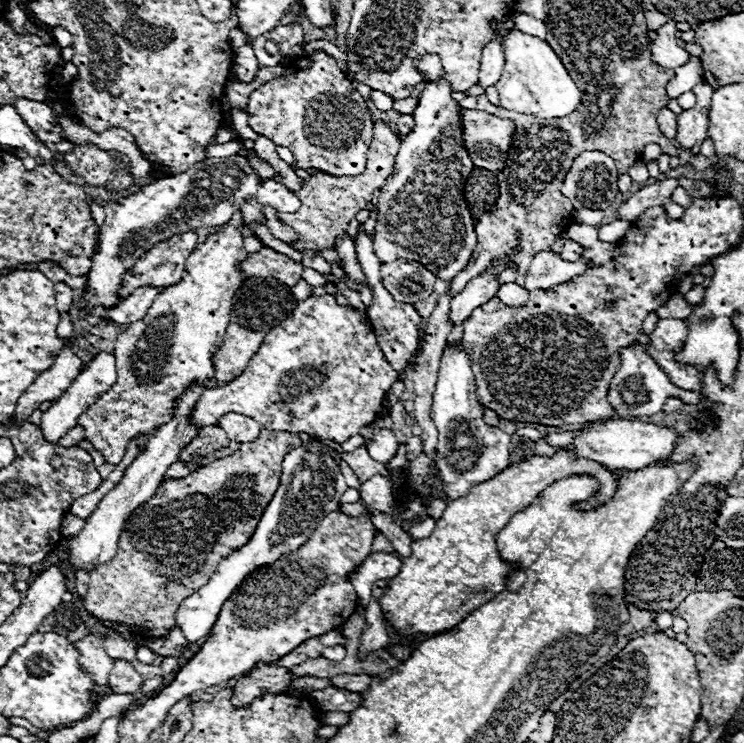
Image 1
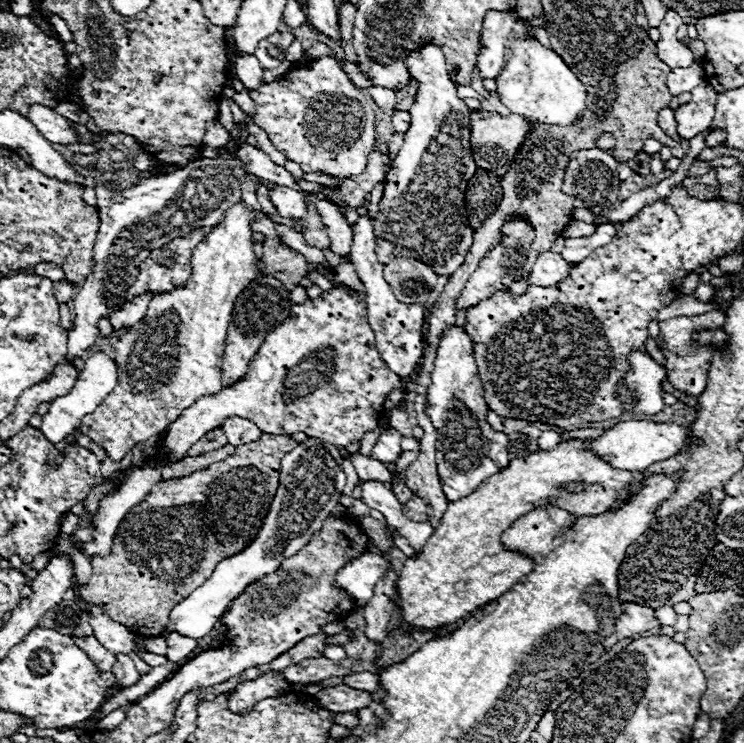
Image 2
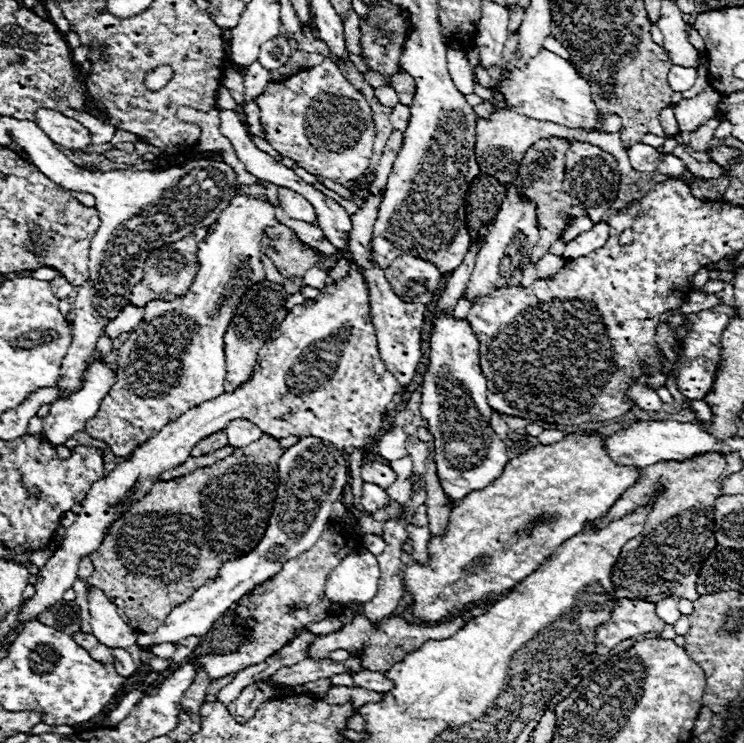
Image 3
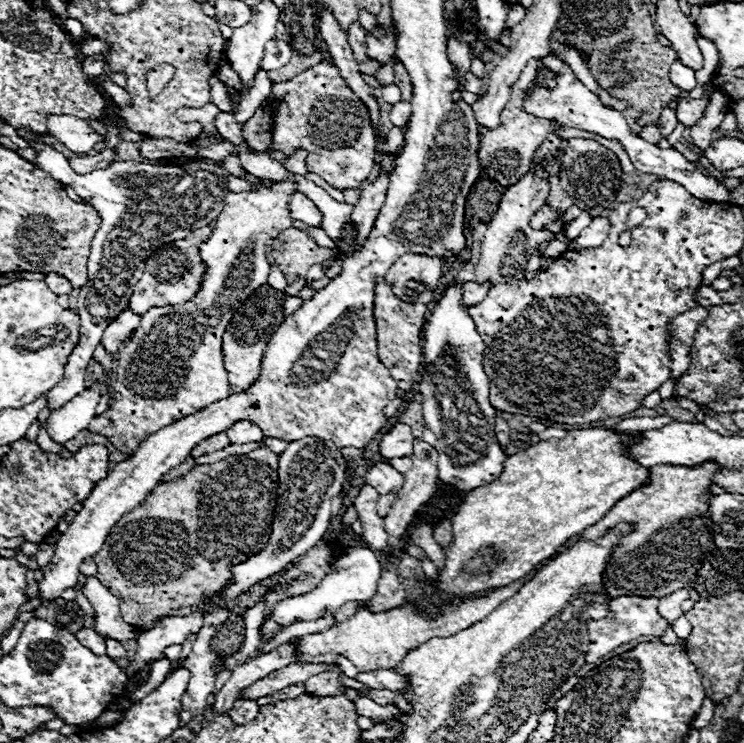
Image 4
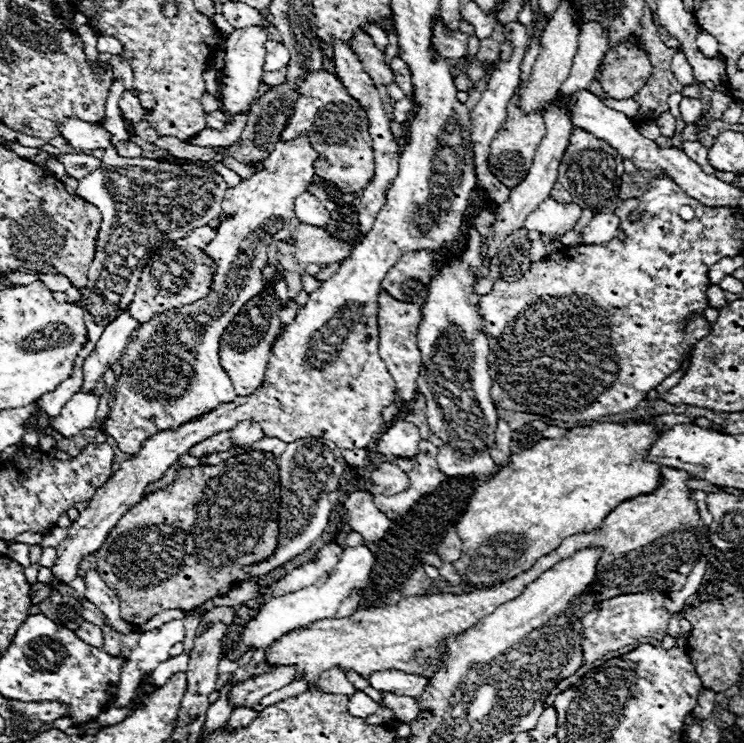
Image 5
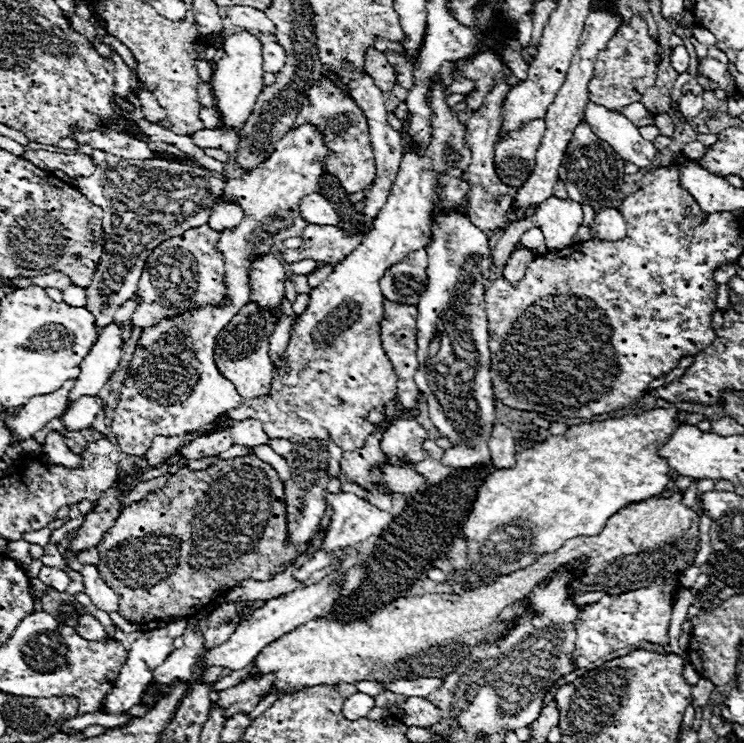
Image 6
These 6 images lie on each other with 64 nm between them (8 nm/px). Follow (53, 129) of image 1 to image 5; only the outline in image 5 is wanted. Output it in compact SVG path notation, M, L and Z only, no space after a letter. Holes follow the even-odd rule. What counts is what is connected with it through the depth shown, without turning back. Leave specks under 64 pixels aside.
M66 118L60 126L62 138L74 150L94 150L94 148L108 148L110 134L100 124L88 124L76 118Z

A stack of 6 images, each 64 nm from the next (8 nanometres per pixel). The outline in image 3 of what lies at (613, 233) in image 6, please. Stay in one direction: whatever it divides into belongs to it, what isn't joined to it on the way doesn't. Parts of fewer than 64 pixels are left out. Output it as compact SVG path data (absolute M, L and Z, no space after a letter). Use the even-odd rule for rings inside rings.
M598 222L598 224L594 224L592 230L580 234L578 238L574 238L574 240L570 240L570 242L566 242L566 250L564 250L562 256L564 256L566 260L586 256L586 254L590 254L592 250L602 248L602 246L606 244L608 236L610 236L610 226L608 226L606 222Z

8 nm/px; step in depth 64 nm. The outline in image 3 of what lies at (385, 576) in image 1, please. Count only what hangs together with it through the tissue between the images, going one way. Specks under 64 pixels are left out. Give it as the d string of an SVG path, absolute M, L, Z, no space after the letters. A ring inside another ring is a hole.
M368 550L350 554L340 562L338 568L332 570L326 582L326 596L332 602L364 604L374 598L378 578L380 566L374 554L370 554Z

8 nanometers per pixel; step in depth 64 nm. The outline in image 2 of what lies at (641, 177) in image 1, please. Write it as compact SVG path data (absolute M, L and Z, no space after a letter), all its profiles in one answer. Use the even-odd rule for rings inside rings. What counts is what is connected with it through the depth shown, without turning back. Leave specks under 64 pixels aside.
M638 152L638 154L634 156L632 164L630 164L632 172L636 172L636 174L640 174L640 176L648 176L648 174L650 174L650 158L652 158L652 156L648 156L646 152Z

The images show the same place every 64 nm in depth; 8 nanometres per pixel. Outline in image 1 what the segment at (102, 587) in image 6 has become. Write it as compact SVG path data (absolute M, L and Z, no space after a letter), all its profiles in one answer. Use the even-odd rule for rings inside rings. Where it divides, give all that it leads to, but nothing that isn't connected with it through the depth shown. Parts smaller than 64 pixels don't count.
M104 638L104 648L106 648L106 654L114 660L128 660L128 662L136 660L136 648L128 640Z

